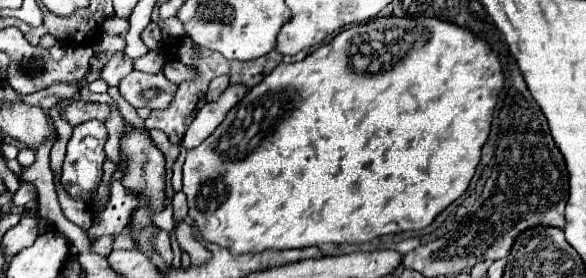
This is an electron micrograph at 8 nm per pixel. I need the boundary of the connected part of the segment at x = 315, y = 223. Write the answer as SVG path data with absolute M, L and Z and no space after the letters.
M376 18L372 22L348 28L340 32L328 44L310 52L302 62L276 66L258 86L246 92L244 100L238 102L222 124L196 148L188 150L184 162L184 186L182 192L188 196L190 218L196 222L206 242L228 248L232 254L258 254L264 250L290 250L304 246L320 246L326 242L334 244L366 244L384 234L400 234L410 230L426 228L448 204L468 188L474 170L480 162L482 144L488 138L492 110L496 96L504 86L502 68L498 54L488 44L476 38L470 30L454 26L438 18Z

